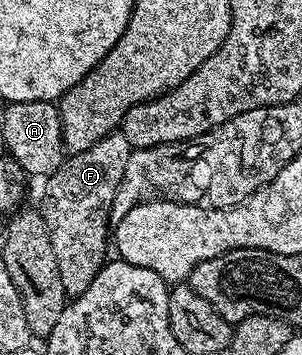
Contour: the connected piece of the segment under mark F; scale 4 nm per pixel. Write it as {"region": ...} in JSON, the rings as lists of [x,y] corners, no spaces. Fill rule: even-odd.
{"region":[[[118,130],[87,150],[72,153],[61,169],[44,181],[45,201],[39,204],[39,211],[51,237],[68,297],[85,292],[106,261],[105,252],[111,234],[110,211],[115,202],[115,190],[119,190],[119,182],[123,182],[123,170],[127,167],[130,151],[127,138]]]}

